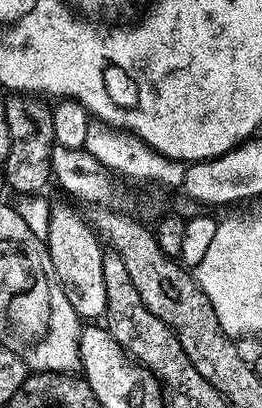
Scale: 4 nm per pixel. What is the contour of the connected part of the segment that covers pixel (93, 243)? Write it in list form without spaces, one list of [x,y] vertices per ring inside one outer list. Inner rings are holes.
[[[55,204],[51,210],[49,234],[46,238],[47,249],[53,258],[53,270],[57,270],[57,278],[61,278],[61,286],[65,290],[65,298],[77,310],[80,320],[99,322],[108,315],[105,262],[103,261],[105,245],[99,239],[98,232],[75,208],[67,204]]]

